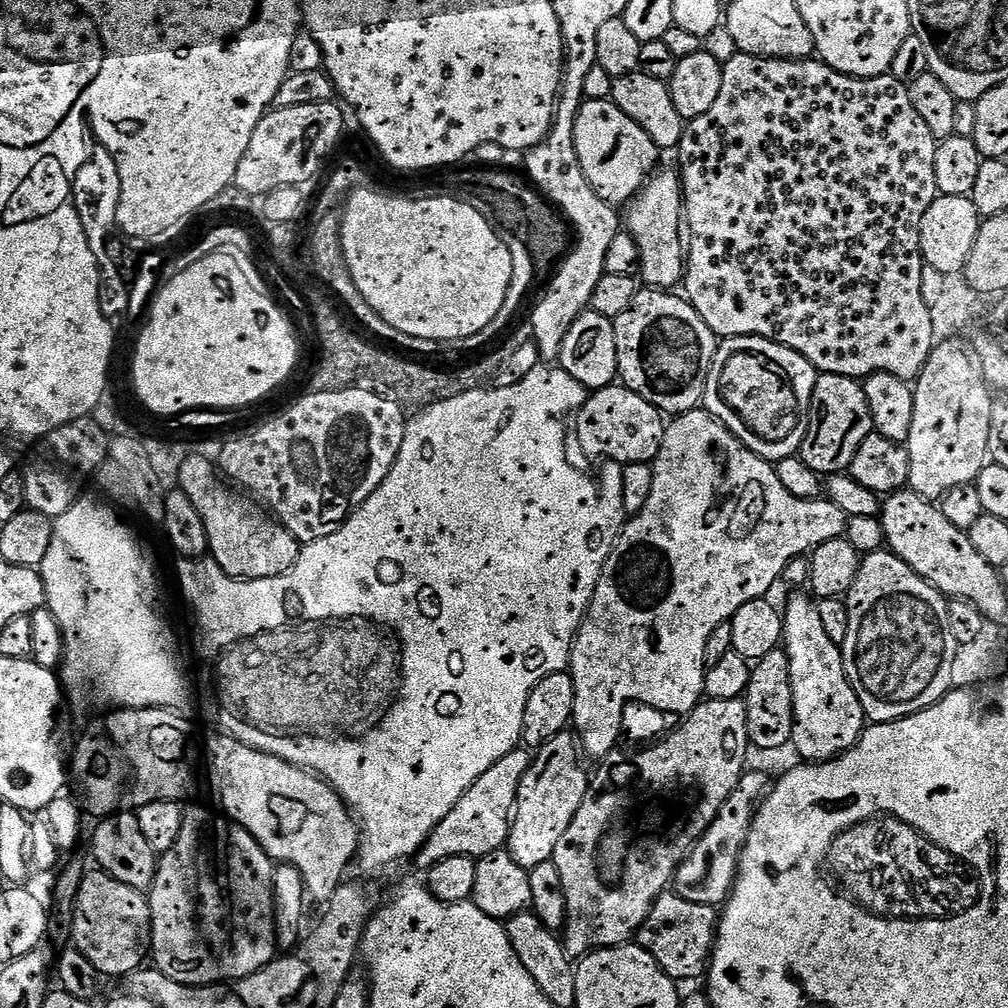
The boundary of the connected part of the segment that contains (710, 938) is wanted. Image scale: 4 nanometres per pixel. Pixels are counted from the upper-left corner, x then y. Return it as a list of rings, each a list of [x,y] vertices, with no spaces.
[[[665,890],[654,902],[646,922],[642,922],[634,940],[642,950],[646,950],[646,954],[650,954],[654,958],[654,962],[658,962],[658,966],[662,966],[662,970],[672,980],[683,982],[683,980],[696,980],[699,976],[701,979],[708,971],[708,965],[712,958],[712,947],[716,945],[717,923],[718,912],[715,907],[699,905],[698,902],[688,902],[676,891]]]

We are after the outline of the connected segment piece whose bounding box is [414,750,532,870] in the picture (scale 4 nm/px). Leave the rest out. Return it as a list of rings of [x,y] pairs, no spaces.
[[[517,750],[506,754],[486,774],[458,798],[454,810],[438,822],[438,826],[429,834],[428,840],[419,848],[414,856],[414,862],[421,870],[434,867],[442,858],[454,858],[455,856],[471,856],[479,858],[491,852],[501,851],[507,845],[508,831],[512,828],[512,814],[516,810],[518,798],[518,786],[526,774],[526,770],[532,764],[532,756],[527,751]]]

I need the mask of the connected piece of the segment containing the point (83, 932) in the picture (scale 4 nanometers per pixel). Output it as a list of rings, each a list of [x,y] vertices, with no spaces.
[[[93,871],[85,875],[78,890],[71,943],[90,960],[101,977],[127,978],[145,963],[150,952],[152,915],[148,897],[143,891],[116,881],[104,871]]]

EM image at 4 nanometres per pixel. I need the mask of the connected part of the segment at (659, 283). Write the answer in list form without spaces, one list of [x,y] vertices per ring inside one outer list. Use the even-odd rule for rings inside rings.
[[[675,171],[653,175],[652,179],[641,188],[640,193],[630,201],[626,211],[626,230],[638,242],[640,251],[639,275],[644,275],[645,285],[661,290],[672,290],[683,281],[686,271],[686,244],[682,239],[682,213],[684,211],[684,198],[680,186],[680,177]]]

